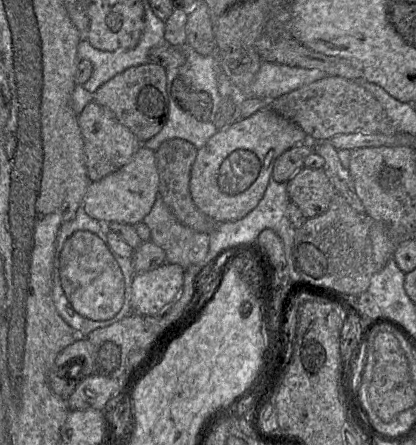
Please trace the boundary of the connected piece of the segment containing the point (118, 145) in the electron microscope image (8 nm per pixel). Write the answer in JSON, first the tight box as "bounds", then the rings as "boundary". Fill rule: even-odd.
{"bounds":[78,103,143,182],"boundary":[[[96,103],[86,105],[78,117],[84,141],[86,167],[91,182],[99,181],[126,165],[143,143],[108,109]]]}

